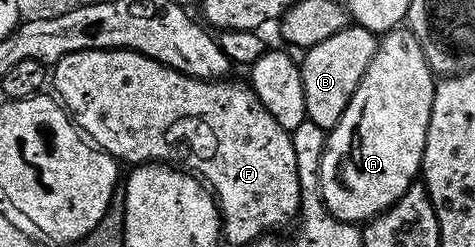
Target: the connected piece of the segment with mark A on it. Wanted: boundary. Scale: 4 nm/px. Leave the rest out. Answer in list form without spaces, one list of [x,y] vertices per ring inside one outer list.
[[[408,27],[384,34],[343,119],[328,130],[319,183],[323,203],[335,219],[364,223],[378,217],[418,180],[435,84],[425,51]]]

